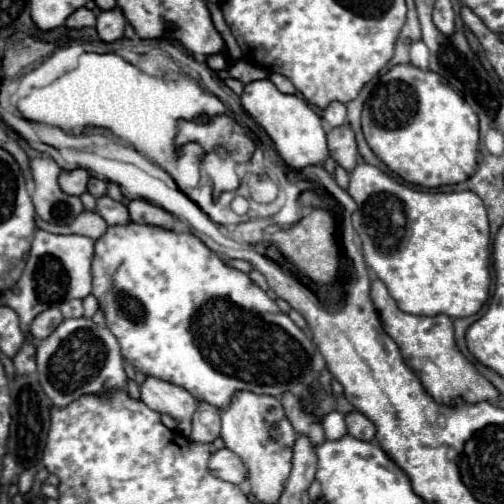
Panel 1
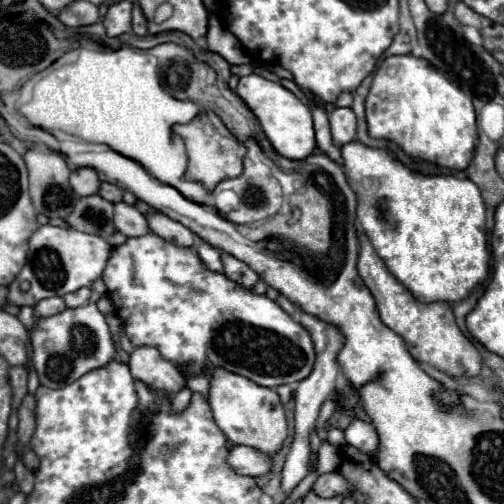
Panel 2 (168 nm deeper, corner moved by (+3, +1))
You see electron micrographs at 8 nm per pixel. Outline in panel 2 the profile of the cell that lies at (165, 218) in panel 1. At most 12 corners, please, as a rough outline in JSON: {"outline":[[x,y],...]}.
{"outline":[[148,214],[160,238],[194,248],[194,232],[164,214]]}

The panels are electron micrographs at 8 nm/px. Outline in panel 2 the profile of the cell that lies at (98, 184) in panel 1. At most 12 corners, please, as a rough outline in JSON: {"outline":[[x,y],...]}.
{"outline":[[104,182],[98,192],[110,202],[122,200],[122,190],[116,184]]}

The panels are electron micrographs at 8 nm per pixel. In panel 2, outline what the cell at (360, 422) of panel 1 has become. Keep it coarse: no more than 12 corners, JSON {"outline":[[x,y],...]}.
{"outline":[[364,420],[346,428],[346,444],[364,454],[378,452],[376,428]]}

